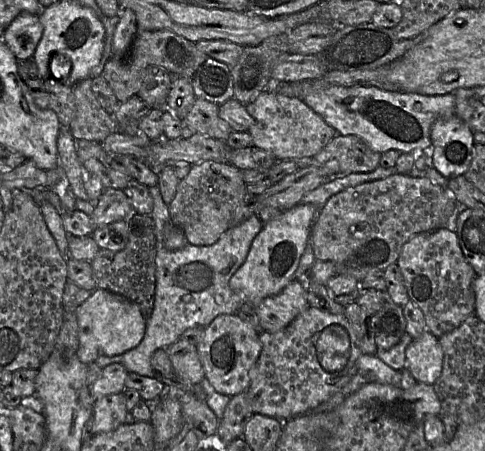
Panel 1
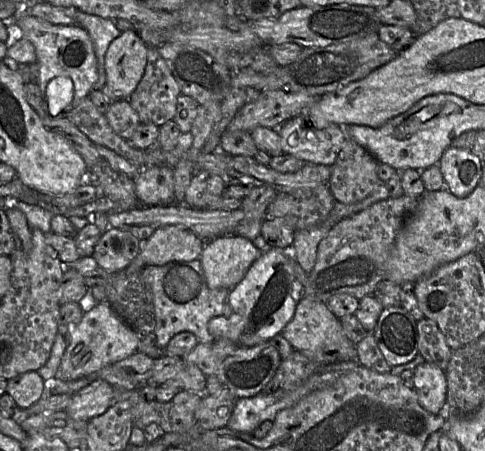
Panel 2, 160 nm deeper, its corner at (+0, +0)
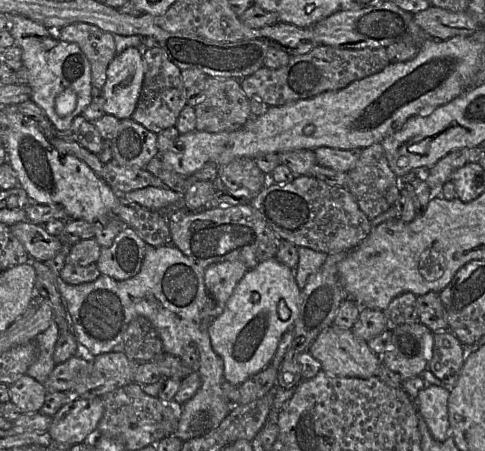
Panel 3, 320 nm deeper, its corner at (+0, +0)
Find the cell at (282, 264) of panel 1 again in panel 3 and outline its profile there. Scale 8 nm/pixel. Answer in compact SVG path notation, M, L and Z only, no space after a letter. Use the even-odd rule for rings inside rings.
M277 258L249 269L235 287L223 312L209 326L211 345L223 361L224 377L240 386L273 360L283 335L293 329L301 305L301 291L294 270Z

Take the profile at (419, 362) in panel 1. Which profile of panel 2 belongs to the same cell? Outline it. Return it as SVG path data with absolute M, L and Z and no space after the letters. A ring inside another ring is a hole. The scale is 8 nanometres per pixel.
M425 361L414 370L414 389L420 405L432 414L447 410L447 379L438 365Z

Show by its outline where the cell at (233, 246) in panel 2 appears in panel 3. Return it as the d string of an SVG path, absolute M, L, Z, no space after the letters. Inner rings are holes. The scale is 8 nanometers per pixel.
M237 260L215 263L204 270L205 286L219 308L225 308L235 287L248 270L243 262Z

